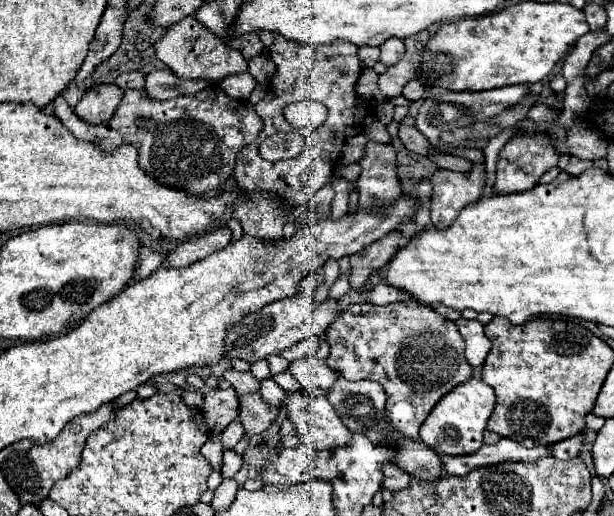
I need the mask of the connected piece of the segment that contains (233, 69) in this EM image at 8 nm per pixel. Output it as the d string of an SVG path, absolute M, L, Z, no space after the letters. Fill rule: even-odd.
M192 16L172 24L168 32L160 38L160 42L154 44L154 50L156 50L156 58L164 62L182 80L220 82L226 76L248 70L248 62L238 50L232 50L226 44L218 44L218 38L210 30L202 28L202 24L198 24L198 20L194 20ZM194 36L198 36L198 40L194 40ZM190 40L194 40L194 44L190 44Z

